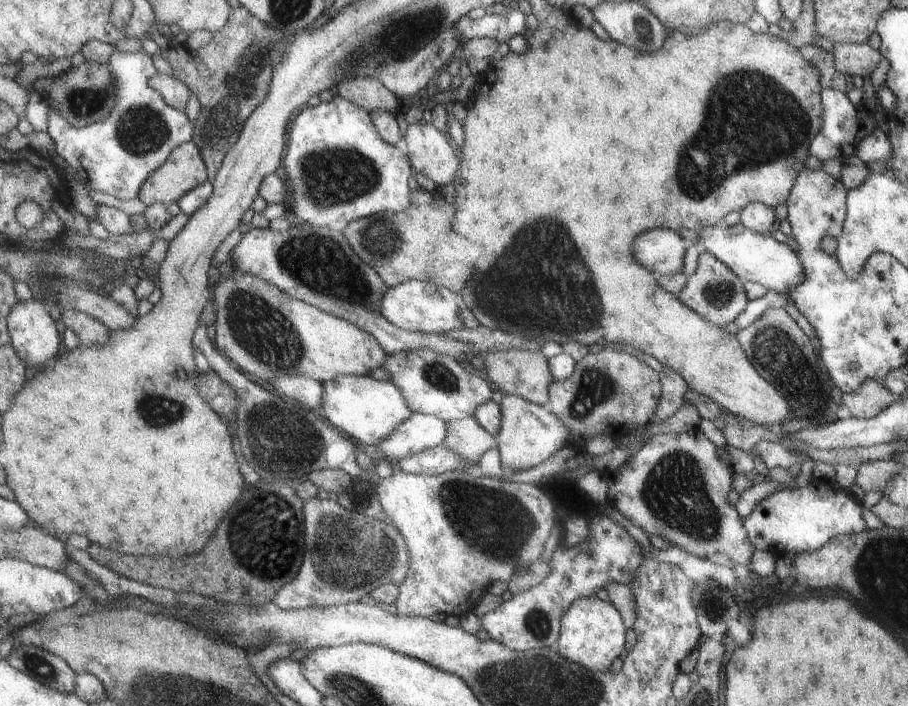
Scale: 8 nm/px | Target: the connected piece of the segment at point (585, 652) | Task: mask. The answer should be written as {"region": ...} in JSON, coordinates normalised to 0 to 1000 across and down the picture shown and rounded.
{"region":[[[651,844],[631,853],[620,875],[618,904],[613,915],[618,918],[616,924],[620,932],[646,943],[653,952],[669,952],[671,943],[686,926],[686,921],[691,921],[691,895],[693,890],[688,887],[684,864],[680,864],[680,858],[673,853],[664,853],[657,844]]]}

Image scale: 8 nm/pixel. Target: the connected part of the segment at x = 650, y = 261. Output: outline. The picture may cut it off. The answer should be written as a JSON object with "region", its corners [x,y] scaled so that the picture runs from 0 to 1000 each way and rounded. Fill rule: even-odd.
{"region":[[[713,326],[704,331],[695,346],[695,360],[702,374],[717,382],[721,391],[750,388],[759,343],[743,326]]]}

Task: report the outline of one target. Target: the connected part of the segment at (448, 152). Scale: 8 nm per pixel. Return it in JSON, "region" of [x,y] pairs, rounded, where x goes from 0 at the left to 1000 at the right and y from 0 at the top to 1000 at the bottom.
{"region":[[[464,170],[459,176],[450,176],[446,201],[457,244],[472,249],[481,261],[481,266],[503,255],[506,232],[510,229],[510,224],[503,221],[503,215],[494,204],[497,198],[490,193],[490,187],[479,181],[477,173],[470,176],[468,170]]]}

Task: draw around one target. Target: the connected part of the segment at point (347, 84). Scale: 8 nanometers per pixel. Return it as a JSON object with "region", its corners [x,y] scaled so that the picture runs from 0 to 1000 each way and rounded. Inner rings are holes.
{"region":[[[393,108],[382,110],[380,116],[373,116],[369,122],[369,133],[373,133],[380,142],[387,142],[409,159],[424,156],[424,159],[439,159],[442,139],[428,127],[420,113],[411,108]]]}

